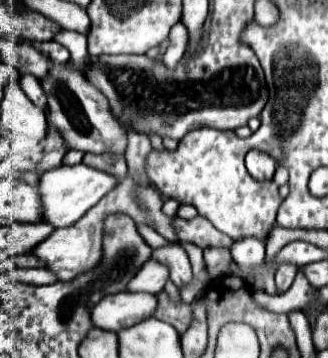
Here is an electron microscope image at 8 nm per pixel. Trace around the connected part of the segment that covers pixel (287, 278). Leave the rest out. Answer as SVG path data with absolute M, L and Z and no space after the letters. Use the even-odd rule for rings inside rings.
M281 265L281 267L277 269L277 275L275 275L277 293L285 293L285 291L291 287L295 275L297 275L297 267L293 267L293 265Z

